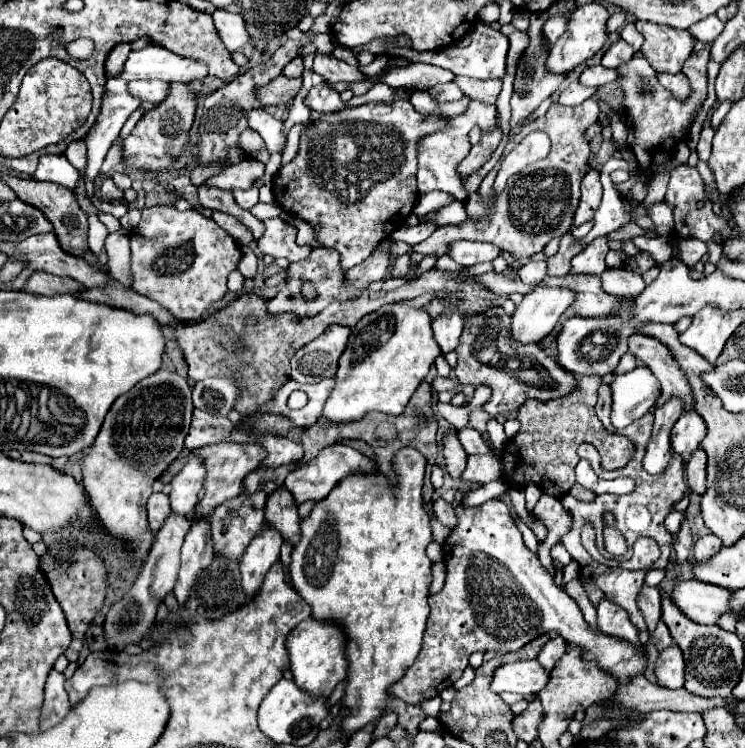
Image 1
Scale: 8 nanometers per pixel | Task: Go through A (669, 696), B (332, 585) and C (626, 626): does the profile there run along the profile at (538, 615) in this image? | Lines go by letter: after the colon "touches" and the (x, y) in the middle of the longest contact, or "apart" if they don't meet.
A: touches (631, 680)
B: touches (418, 651)
C: touches (617, 636)

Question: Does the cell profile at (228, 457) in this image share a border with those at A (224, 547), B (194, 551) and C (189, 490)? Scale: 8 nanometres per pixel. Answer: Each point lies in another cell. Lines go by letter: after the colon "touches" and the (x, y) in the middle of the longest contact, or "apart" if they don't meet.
A: touches (224, 501)
B: touches (201, 516)
C: touches (204, 466)

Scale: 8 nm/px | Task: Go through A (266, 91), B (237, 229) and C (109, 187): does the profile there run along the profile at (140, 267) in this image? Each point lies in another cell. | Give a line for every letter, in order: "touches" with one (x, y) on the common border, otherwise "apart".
A: apart
B: touches (225, 230)
C: apart

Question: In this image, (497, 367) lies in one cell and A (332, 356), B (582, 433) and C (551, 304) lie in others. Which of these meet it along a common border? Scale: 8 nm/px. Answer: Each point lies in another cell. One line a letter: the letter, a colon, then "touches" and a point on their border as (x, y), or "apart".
A: apart
B: touches (551, 398)
C: touches (515, 338)

